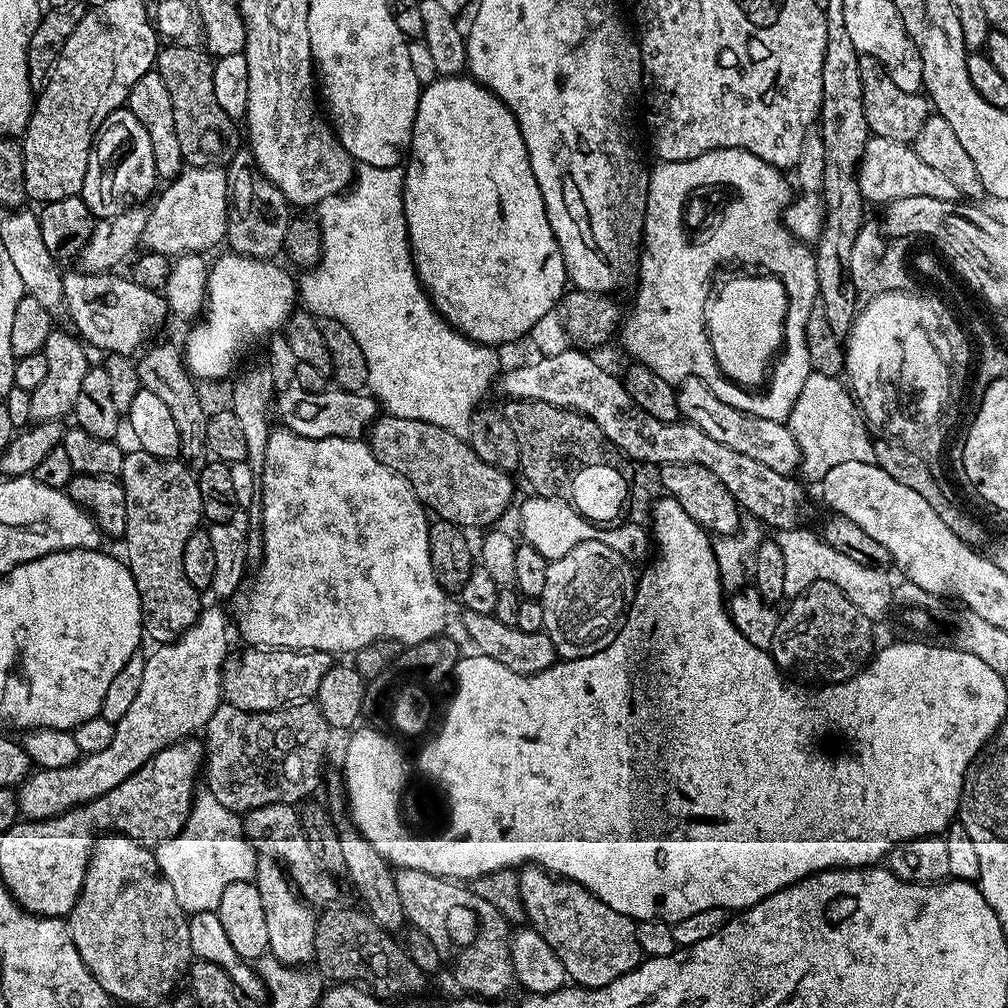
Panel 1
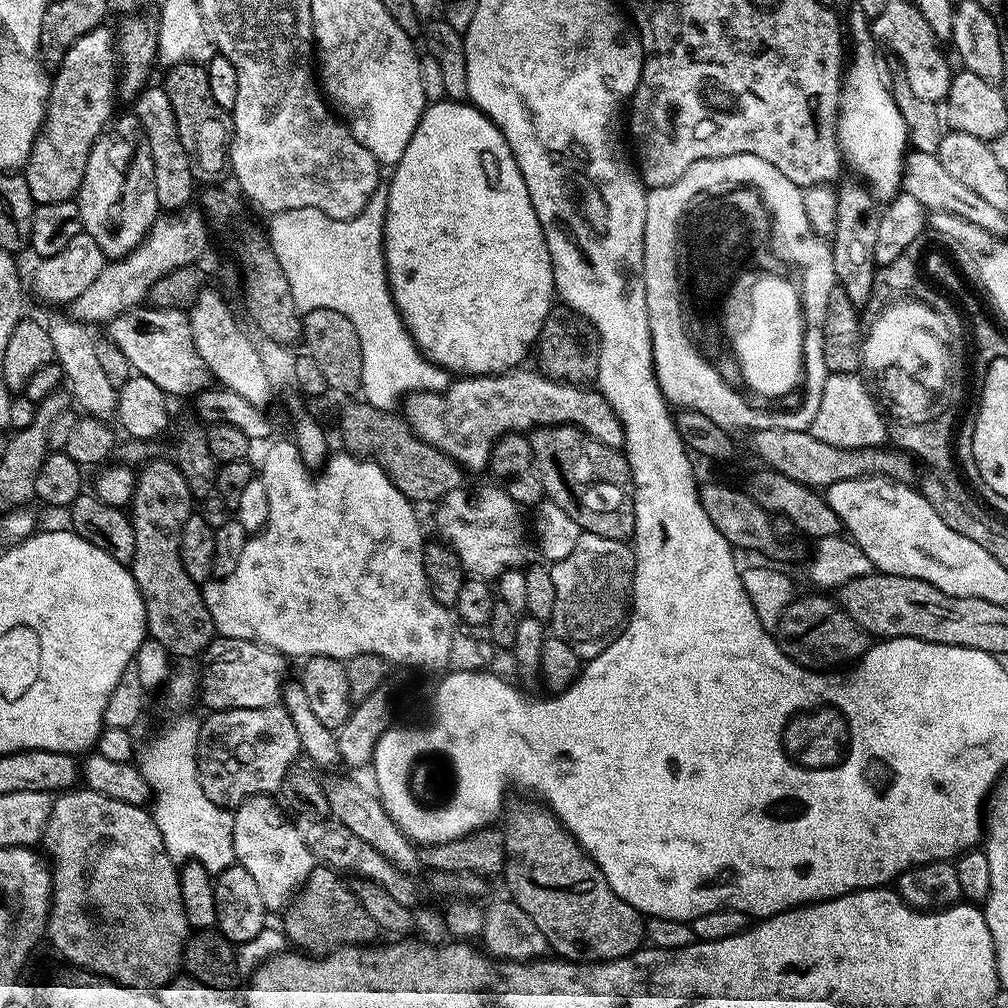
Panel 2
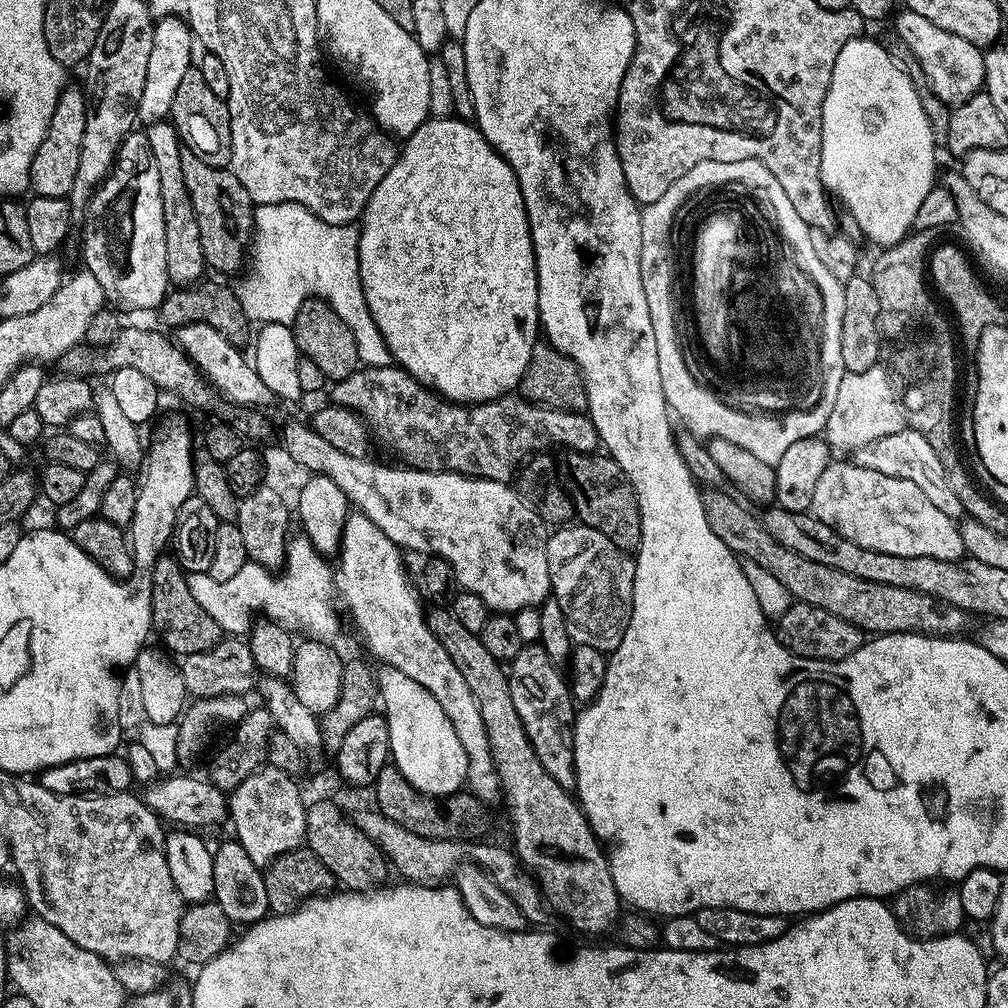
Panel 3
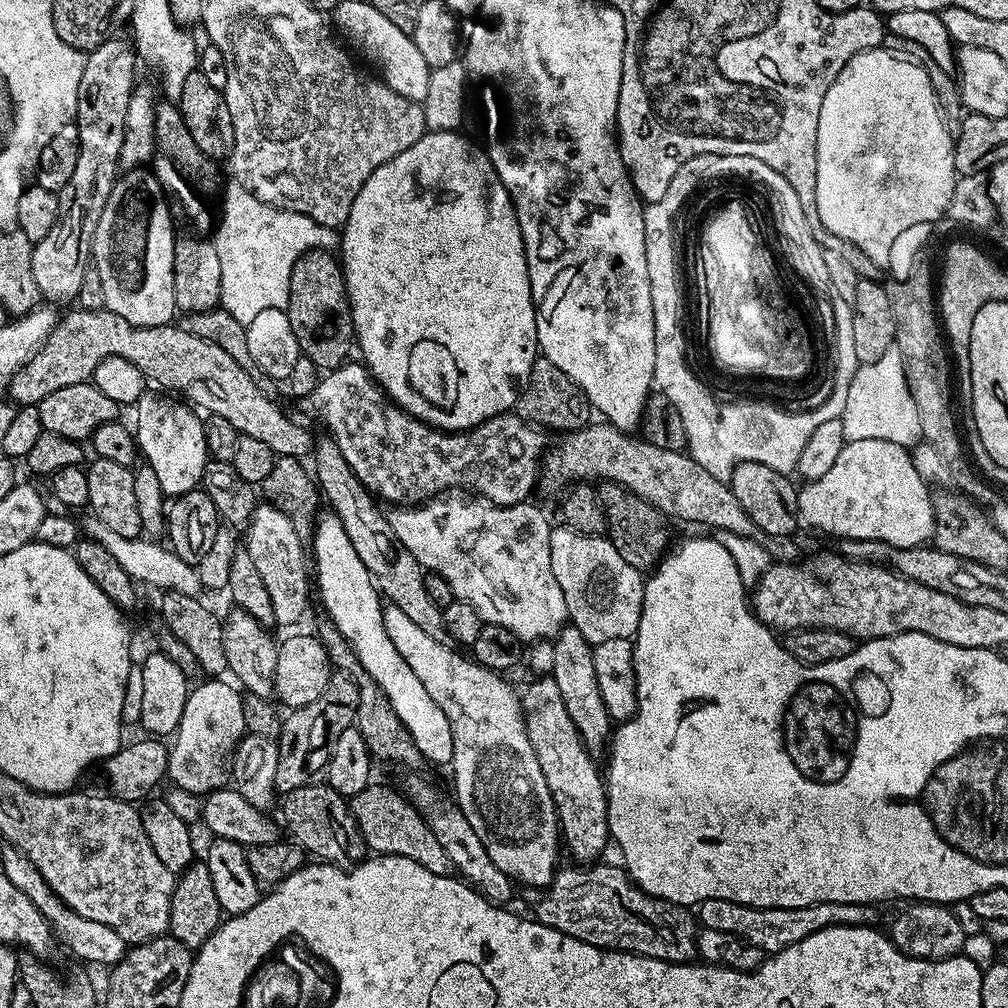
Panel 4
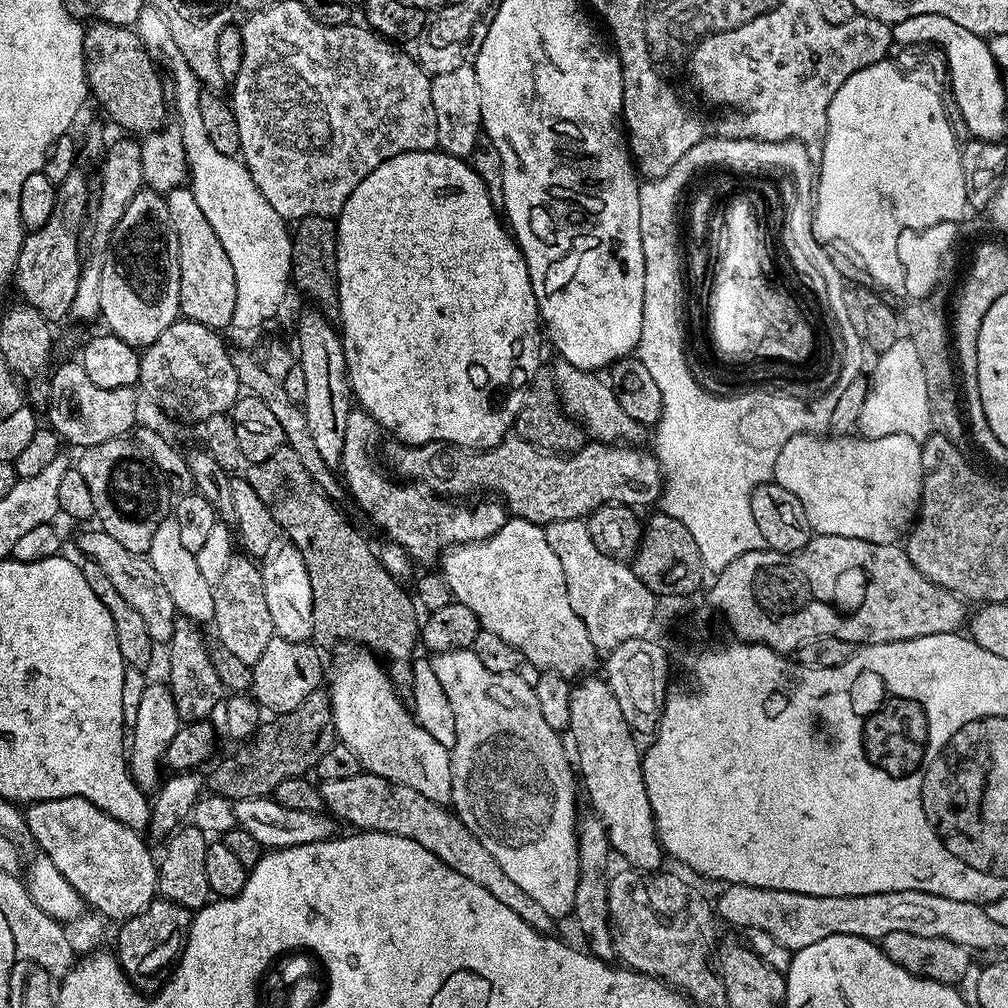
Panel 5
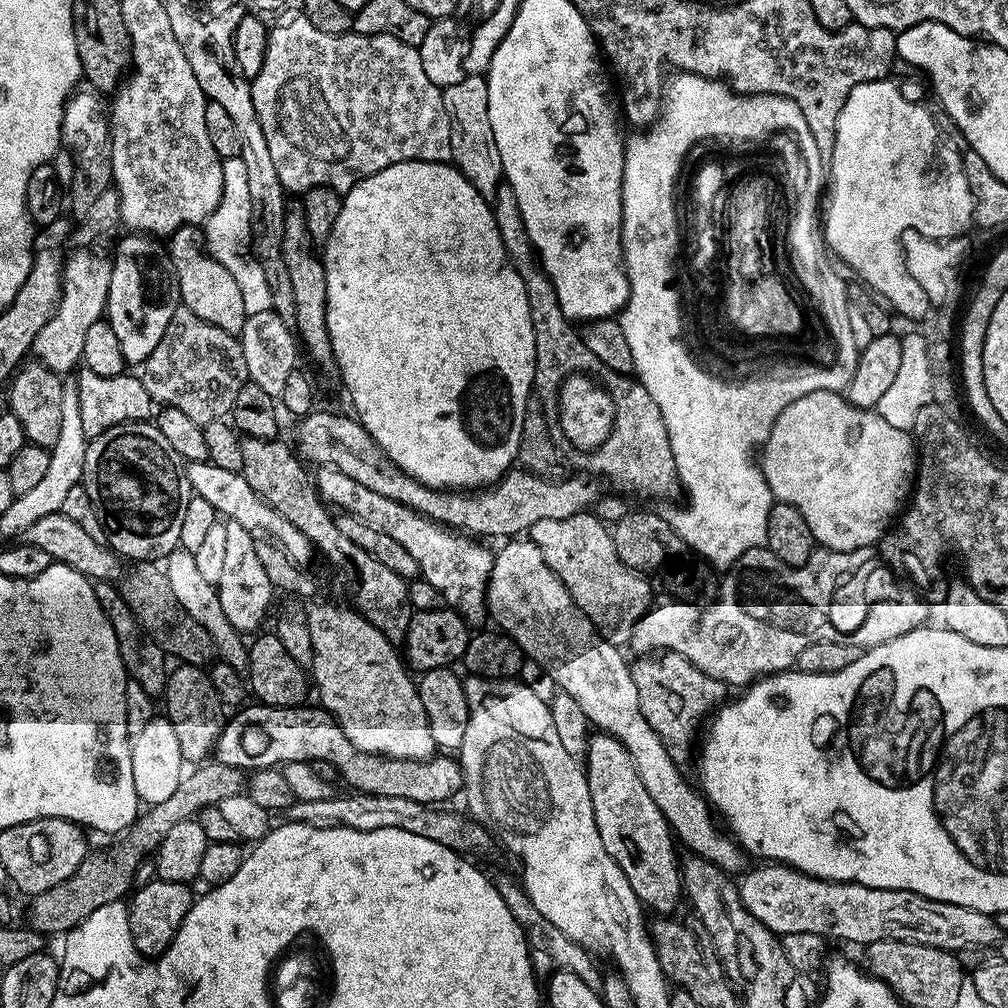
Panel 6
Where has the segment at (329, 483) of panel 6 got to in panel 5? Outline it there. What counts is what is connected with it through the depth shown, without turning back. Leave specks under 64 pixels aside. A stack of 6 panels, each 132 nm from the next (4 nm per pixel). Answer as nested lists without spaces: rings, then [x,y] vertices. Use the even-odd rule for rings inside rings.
[[[359,406],[353,407],[352,413],[346,418],[346,442],[342,446],[338,472],[351,500],[353,498],[357,506],[388,535],[385,537],[391,543],[402,545],[417,565],[435,565],[432,563],[435,560],[437,563],[445,550],[458,544],[485,540],[502,530],[510,513],[499,499],[480,498],[472,502],[477,504],[453,502],[415,482],[401,482],[391,475],[383,476],[368,457],[368,443],[381,432],[380,425],[369,412]]]

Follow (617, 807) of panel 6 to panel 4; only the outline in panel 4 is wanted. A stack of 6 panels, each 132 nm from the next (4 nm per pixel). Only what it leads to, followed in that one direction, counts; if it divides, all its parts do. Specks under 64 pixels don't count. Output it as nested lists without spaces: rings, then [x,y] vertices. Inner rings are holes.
[[[571,622],[552,640],[554,646],[554,670],[550,674],[553,682],[562,693],[562,702],[566,702],[566,710],[570,710],[570,718],[580,731],[589,752],[603,753],[606,741],[613,735],[614,721],[606,710],[606,702],[602,700],[602,690],[598,690],[598,674],[594,671],[594,645],[582,635],[582,630]]]

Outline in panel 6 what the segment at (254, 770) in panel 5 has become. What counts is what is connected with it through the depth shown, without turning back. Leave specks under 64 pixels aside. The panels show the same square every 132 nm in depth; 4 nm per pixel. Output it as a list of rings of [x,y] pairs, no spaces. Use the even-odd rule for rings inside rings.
[[[204,762],[192,773],[184,774],[178,782],[178,788],[166,802],[158,802],[147,807],[136,818],[136,823],[123,833],[121,840],[106,854],[89,853],[81,866],[58,886],[44,890],[42,894],[31,899],[29,927],[45,936],[67,934],[74,926],[81,924],[95,910],[110,902],[123,899],[135,883],[135,872],[145,861],[146,852],[155,851],[157,844],[166,838],[166,830],[199,817],[202,810],[220,805],[225,798],[241,795],[246,788],[246,772],[243,768],[226,766],[215,762]]]

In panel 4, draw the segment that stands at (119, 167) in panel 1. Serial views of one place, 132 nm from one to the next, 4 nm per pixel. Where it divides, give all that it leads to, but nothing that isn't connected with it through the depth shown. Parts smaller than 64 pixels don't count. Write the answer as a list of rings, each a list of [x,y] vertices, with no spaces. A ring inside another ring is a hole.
[[[144,166],[127,169],[110,190],[110,198],[106,198],[106,210],[102,210],[90,241],[91,263],[102,276],[105,309],[118,314],[118,318],[126,318],[126,322],[139,328],[173,323],[172,315],[176,316],[178,312],[174,298],[175,241],[176,232],[172,227],[168,199],[164,197],[155,172]]]

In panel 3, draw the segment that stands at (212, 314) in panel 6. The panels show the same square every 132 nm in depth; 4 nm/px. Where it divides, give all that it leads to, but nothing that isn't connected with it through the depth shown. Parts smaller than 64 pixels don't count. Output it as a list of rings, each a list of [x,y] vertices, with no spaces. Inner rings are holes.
[[[168,120],[147,125],[150,150],[154,150],[154,162],[158,166],[158,186],[162,190],[162,222],[166,230],[166,270],[168,279],[176,286],[189,286],[205,279],[206,265],[202,254],[202,238],[198,234],[198,218],[194,214],[194,202],[190,202],[190,190],[182,179],[182,154],[180,136]]]

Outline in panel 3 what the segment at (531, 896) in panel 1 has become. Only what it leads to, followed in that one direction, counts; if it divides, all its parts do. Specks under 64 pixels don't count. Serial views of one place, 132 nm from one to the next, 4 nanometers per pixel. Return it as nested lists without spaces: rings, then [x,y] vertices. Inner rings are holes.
[[[429,607],[426,615],[434,638],[442,642],[442,650],[450,654],[466,686],[470,686],[470,694],[474,694],[478,702],[500,779],[502,804],[508,807],[508,820],[512,823],[510,844],[515,859],[536,877],[555,915],[557,912],[578,931],[592,936],[606,931],[616,919],[616,923],[621,919],[622,901],[610,874],[605,849],[592,833],[575,795],[542,770],[542,762],[538,762],[538,754],[534,754],[534,746],[530,746],[526,726],[522,726],[522,718],[518,718],[518,710],[514,710],[505,665],[487,652],[479,635],[466,630],[447,607]]]

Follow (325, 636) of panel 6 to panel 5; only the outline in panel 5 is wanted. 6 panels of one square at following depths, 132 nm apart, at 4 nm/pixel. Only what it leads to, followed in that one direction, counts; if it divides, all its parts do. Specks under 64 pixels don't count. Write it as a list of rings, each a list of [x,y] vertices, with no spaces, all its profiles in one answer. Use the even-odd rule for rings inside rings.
[[[360,646],[353,649],[353,652],[342,653],[336,660],[336,669],[333,672],[331,669],[330,672],[330,680],[332,676],[330,699],[339,743],[345,744],[354,752],[363,771],[372,772],[402,786],[410,786],[410,790],[418,790],[418,794],[426,794],[426,798],[447,805],[452,799],[450,749],[442,746],[442,742],[436,741],[432,735],[426,734],[424,727],[410,711],[409,705],[396,695],[396,685],[389,678],[385,665],[371,651]]]

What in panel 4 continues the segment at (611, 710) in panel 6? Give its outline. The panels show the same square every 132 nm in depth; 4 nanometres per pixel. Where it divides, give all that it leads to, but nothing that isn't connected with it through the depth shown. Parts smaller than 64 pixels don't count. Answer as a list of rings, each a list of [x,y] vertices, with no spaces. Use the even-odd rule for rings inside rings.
[[[441,494],[432,497],[430,500],[425,500],[423,504],[393,507],[391,509],[392,512],[389,511],[387,513],[390,530],[394,530],[394,534],[402,542],[402,546],[406,546],[406,550],[410,550],[410,554],[414,554],[414,558],[418,558],[418,562],[422,567],[429,572],[437,572],[439,576],[446,578],[446,582],[450,582],[450,590],[453,597],[457,600],[470,602],[470,606],[474,606],[474,610],[478,610],[478,614],[484,619],[485,624],[506,626],[506,630],[513,632],[521,642],[552,640],[564,629],[564,625],[569,623],[566,598],[562,598],[562,586],[558,586],[558,578],[554,578],[554,570],[550,566],[550,534],[552,533],[553,525],[551,523],[548,524],[547,518],[532,505],[532,502],[502,508],[493,506],[491,503],[485,502],[480,498],[463,500],[462,497],[456,495],[460,494]]]

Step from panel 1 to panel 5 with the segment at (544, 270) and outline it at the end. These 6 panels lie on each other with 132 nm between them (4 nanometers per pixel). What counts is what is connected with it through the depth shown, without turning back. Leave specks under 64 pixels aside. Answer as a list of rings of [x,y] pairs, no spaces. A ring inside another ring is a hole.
[[[439,150],[407,152],[382,162],[382,166],[366,174],[366,178],[362,178],[358,186],[354,186],[354,194],[346,198],[336,220],[336,245],[340,295],[338,324],[341,324],[339,327],[344,341],[348,382],[355,403],[369,412],[381,429],[388,431],[389,428],[395,439],[404,444],[428,444],[431,440],[442,440],[445,444],[469,450],[483,450],[501,444],[513,431],[516,415],[524,405],[524,393],[528,391],[536,373],[541,371],[542,321],[524,254],[505,221],[498,215],[498,210],[490,202],[490,194],[471,163],[467,159]]]

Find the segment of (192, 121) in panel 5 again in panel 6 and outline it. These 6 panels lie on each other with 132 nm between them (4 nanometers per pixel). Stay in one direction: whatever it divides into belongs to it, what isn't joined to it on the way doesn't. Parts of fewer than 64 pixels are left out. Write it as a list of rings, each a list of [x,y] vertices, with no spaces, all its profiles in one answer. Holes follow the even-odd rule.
[[[239,156],[224,160],[224,165],[222,166],[222,202],[218,202],[218,210],[214,210],[214,214],[210,214],[210,218],[204,221],[202,227],[212,256],[218,258],[218,262],[222,262],[222,266],[226,266],[226,270],[230,270],[230,275],[234,278],[234,282],[238,282],[238,290],[242,290],[242,302],[246,306],[246,314],[250,316],[262,311],[272,310],[270,286],[266,286],[266,274],[262,270],[260,261],[256,259],[256,253],[252,247],[250,190],[246,175],[246,162],[242,162]]]

